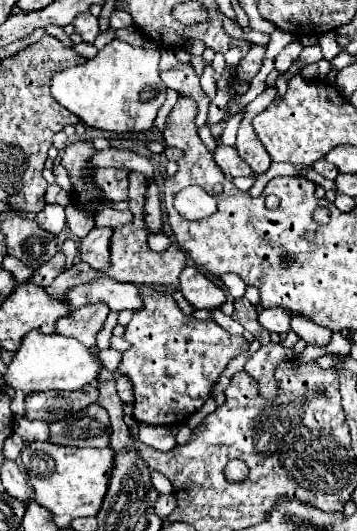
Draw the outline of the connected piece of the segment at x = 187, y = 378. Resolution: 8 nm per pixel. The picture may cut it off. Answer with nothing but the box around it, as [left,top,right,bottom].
[119,287,249,427]

